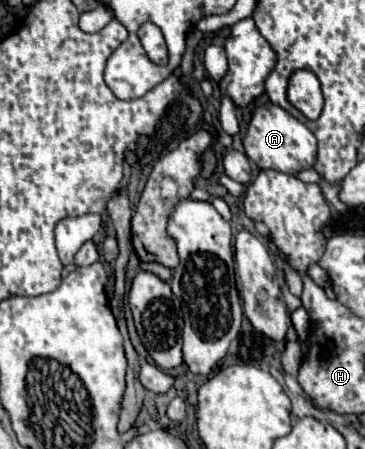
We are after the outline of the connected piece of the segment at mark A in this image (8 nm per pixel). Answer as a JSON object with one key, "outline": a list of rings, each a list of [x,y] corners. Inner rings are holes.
{"outline":[[[265,104],[253,112],[243,146],[249,160],[253,160],[261,170],[273,168],[273,170],[297,176],[301,170],[313,168],[317,160],[317,140],[313,132],[275,104]]]}

